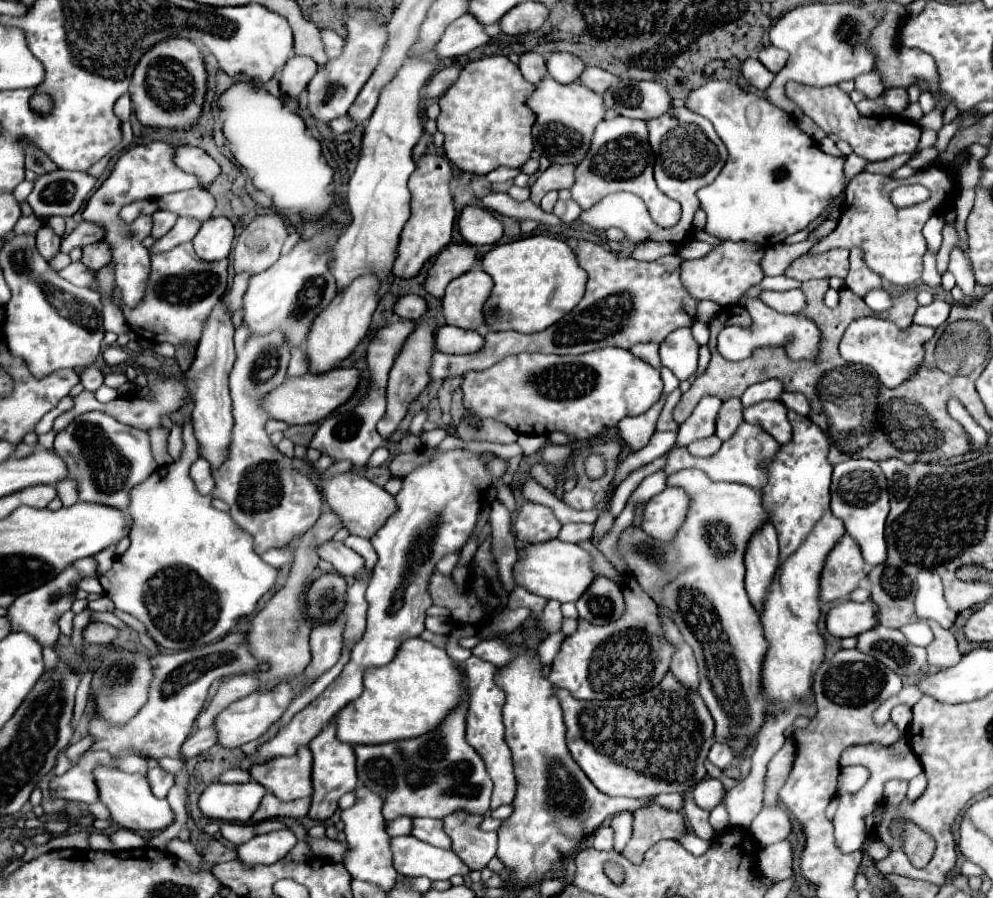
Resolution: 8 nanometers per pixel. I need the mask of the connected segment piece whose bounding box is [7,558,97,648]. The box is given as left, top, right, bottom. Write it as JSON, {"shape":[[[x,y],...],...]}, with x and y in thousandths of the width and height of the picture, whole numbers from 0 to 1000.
{"shape":[[[84,621],[74,626],[72,630],[67,630],[61,639],[57,639],[57,644],[49,646],[47,650],[21,661],[11,675],[9,675],[9,690],[11,690],[11,699],[15,704],[27,704],[31,706],[41,719],[49,719],[55,722],[57,710],[59,710],[59,688],[63,682],[72,679],[72,673],[76,668],[76,657],[78,657],[78,648],[86,641],[96,641],[98,635],[98,626],[94,621]]]}

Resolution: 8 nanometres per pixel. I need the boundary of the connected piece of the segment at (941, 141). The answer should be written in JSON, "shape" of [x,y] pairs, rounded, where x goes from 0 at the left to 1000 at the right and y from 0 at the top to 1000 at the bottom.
{"shape":[[[968,127],[960,134],[960,136],[956,136],[956,138],[952,138],[948,145],[946,145],[946,154],[944,154],[944,160],[942,160],[942,165],[946,167],[946,169],[950,169],[952,165],[954,165],[954,160],[956,160],[956,156],[960,154],[960,149],[964,147],[964,143],[966,143],[966,138],[968,138]]]}

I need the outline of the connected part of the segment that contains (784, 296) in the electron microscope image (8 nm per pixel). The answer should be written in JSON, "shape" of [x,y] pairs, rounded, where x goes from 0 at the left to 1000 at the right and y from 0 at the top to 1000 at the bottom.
{"shape":[[[793,323],[793,325],[768,325],[766,334],[782,347],[789,350],[807,350],[811,343],[811,330],[807,323]]]}

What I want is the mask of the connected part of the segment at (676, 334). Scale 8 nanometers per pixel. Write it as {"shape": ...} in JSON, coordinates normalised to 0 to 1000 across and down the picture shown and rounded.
{"shape":[[[682,365],[666,381],[666,401],[684,423],[694,423],[700,416],[704,383],[696,374],[696,365]]]}

